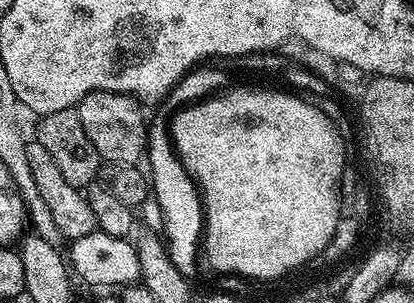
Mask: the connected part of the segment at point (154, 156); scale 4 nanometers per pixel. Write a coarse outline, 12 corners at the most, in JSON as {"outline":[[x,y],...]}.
{"outline":[[163,114],[147,128],[151,188],[169,256],[185,277],[202,263],[193,190],[171,158]]}

